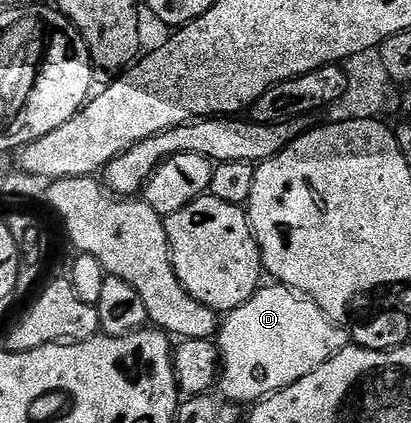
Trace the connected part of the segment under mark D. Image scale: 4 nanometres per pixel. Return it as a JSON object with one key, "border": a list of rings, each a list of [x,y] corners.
{"border":[[[280,284],[262,285],[256,294],[251,296],[237,310],[228,311],[226,320],[219,330],[219,394],[226,402],[242,404],[241,402],[256,403],[271,394],[277,394],[283,388],[303,380],[315,368],[327,364],[331,356],[335,356],[345,346],[350,345],[348,333],[340,330],[334,319],[327,317],[317,305],[302,296],[298,291],[291,290]]]}

